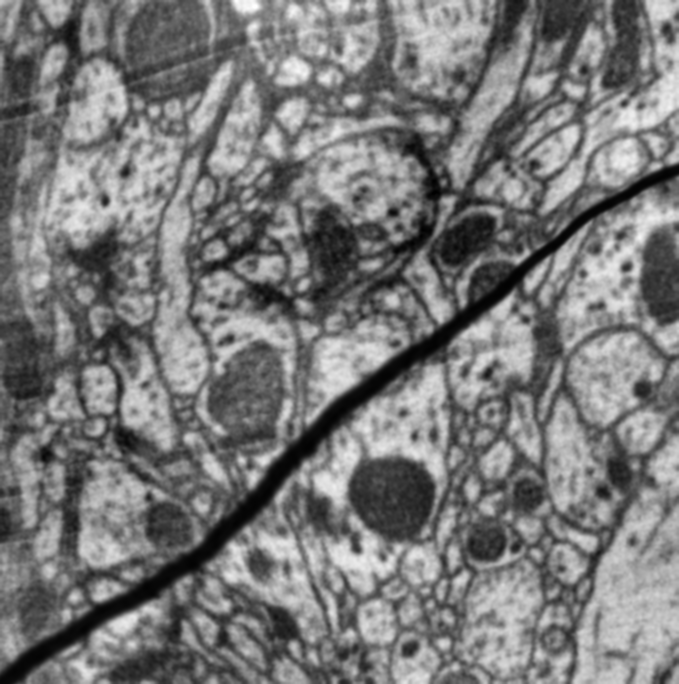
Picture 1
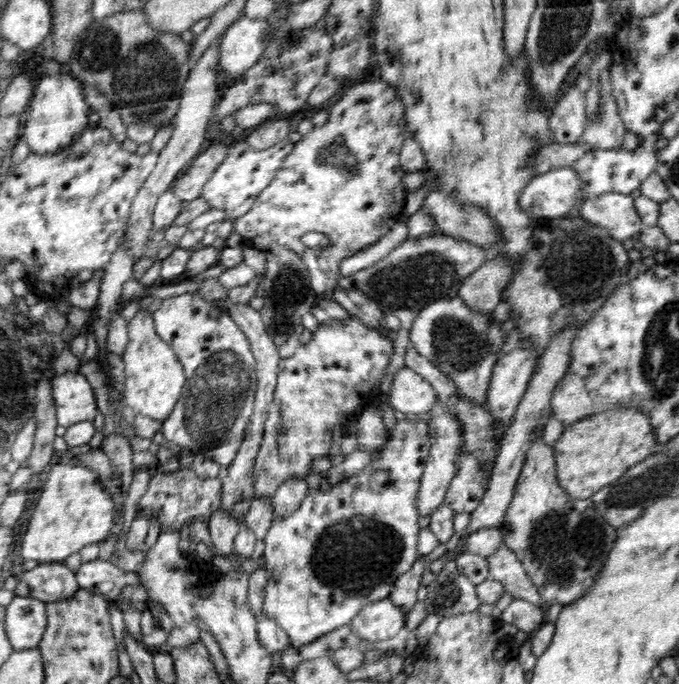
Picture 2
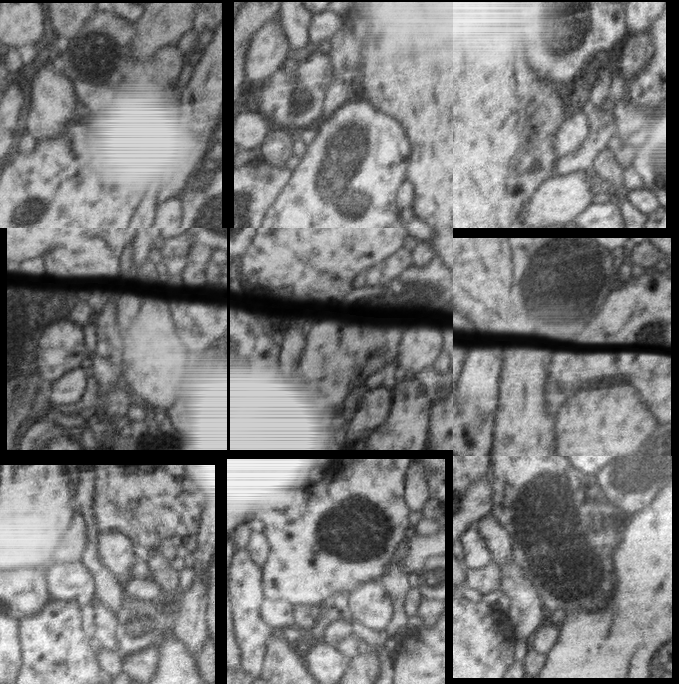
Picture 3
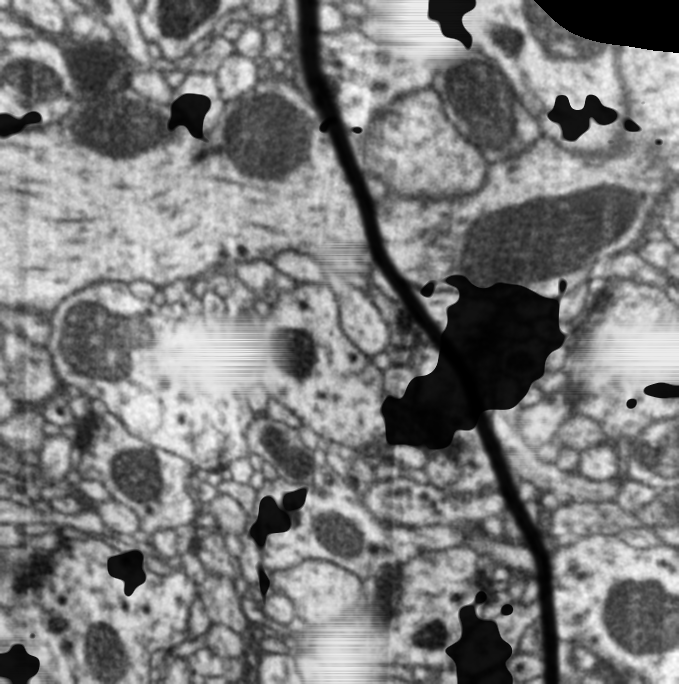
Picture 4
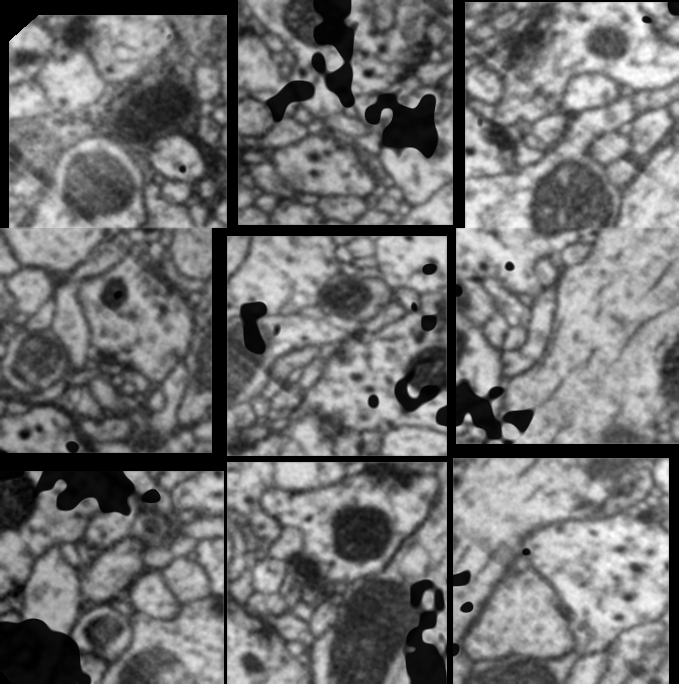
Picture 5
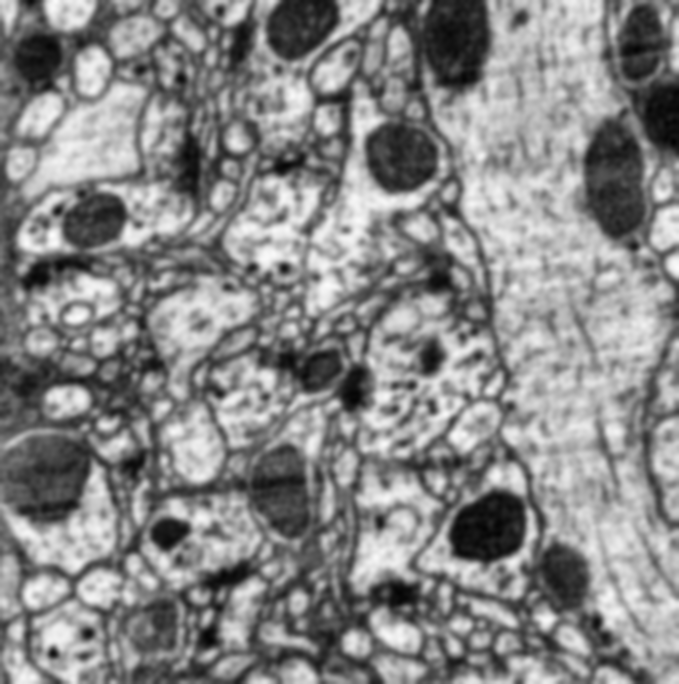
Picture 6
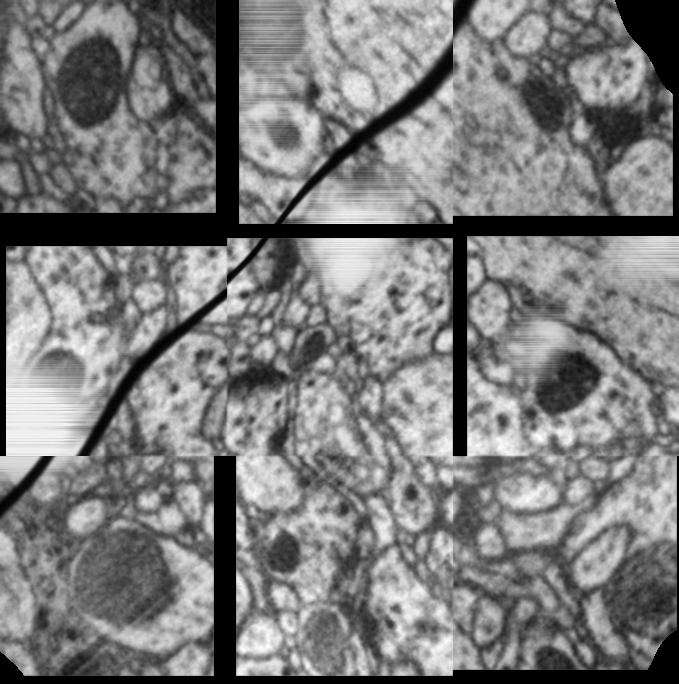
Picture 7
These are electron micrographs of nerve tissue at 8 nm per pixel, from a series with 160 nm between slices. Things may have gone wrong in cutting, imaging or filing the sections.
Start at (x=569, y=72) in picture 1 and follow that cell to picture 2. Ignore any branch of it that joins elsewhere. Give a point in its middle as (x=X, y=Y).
(x=570, y=117)

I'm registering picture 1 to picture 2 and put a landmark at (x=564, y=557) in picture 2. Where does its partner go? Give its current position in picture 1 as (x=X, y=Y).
(x=604, y=490)

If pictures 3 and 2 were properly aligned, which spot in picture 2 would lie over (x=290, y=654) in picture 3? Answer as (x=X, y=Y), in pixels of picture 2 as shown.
(x=289, y=678)

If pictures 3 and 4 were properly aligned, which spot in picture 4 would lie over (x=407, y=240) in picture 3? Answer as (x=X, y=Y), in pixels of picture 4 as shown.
(x=194, y=299)

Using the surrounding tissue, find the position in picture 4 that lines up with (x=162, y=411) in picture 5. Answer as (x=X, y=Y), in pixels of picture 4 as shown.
(x=497, y=519)

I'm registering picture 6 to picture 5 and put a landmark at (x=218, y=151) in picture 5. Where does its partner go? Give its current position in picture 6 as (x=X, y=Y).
(x=104, y=367)

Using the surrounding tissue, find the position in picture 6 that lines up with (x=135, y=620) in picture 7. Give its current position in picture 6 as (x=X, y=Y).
(x=28, y=515)

